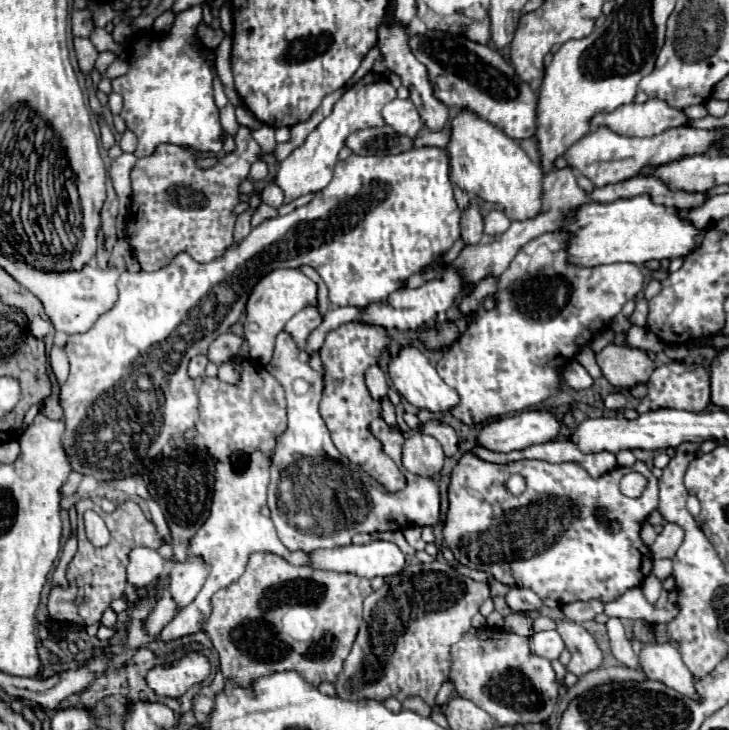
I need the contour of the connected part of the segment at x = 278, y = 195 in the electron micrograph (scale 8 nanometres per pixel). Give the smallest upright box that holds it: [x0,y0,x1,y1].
[262,184,284,208]

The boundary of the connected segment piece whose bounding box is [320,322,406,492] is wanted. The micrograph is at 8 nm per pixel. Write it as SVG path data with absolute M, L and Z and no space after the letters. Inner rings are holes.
M348 322L340 328L328 332L324 346L320 348L320 358L324 362L324 396L320 402L320 414L332 434L334 446L354 464L362 466L374 480L378 480L386 490L396 492L406 486L404 474L398 466L382 452L382 444L372 436L370 422L380 416L380 402L370 398L364 372L368 366L378 362L378 356L388 346L388 332L380 326L370 326L362 322Z

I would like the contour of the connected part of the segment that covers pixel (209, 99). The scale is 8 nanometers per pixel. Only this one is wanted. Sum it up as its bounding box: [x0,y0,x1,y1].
[112,6,222,158]

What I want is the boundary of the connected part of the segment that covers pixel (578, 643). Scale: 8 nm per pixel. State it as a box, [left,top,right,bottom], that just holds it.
[556,620,602,676]

